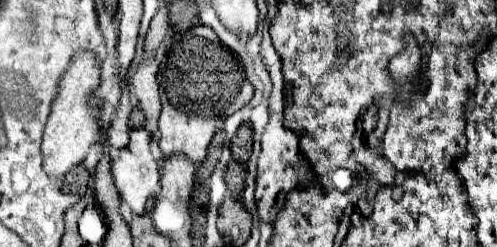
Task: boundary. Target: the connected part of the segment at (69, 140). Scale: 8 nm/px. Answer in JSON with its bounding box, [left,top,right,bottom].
[42,51,100,177]

